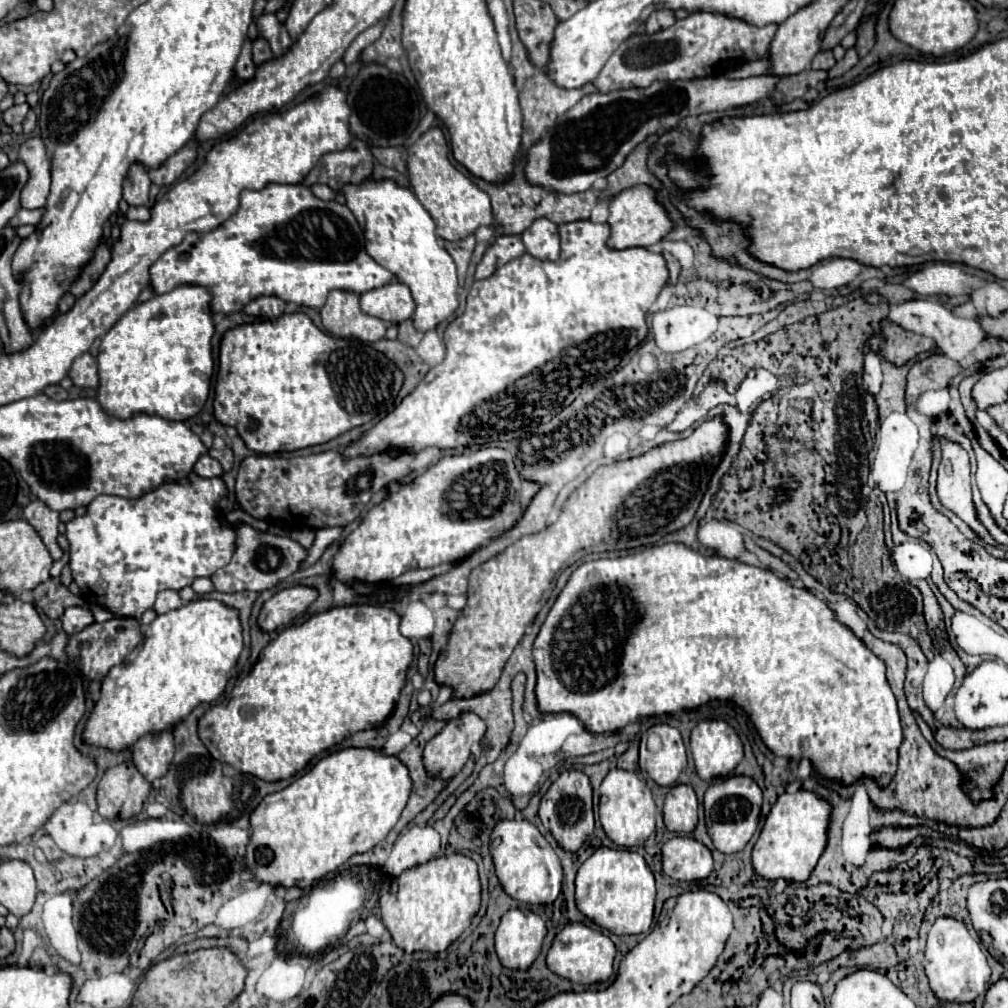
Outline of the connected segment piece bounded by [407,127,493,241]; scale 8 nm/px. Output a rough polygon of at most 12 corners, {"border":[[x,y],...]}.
{"border":[[441,129],[407,149],[409,183],[437,235],[493,225],[491,203],[449,161]]}

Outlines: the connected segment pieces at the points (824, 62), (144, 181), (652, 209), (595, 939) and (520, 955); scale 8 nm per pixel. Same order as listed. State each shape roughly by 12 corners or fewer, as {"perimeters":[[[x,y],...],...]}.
{"perimeters":[[[831,49],[819,51],[813,69],[831,69],[835,57]],[[133,163],[123,181],[129,205],[147,205],[151,179]],[[653,189],[609,201],[611,249],[651,247],[673,227]],[[567,923],[547,951],[547,967],[591,985],[613,973],[613,941]],[[509,909],[495,933],[507,969],[529,969],[541,951],[545,921]]]}

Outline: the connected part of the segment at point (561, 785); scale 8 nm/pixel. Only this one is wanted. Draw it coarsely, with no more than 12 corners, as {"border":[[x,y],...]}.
{"border":[[563,771],[539,817],[565,851],[595,823],[589,777]]}

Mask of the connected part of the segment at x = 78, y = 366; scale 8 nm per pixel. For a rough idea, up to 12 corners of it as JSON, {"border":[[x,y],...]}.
{"border":[[91,353],[73,361],[69,377],[79,387],[99,385]]}

